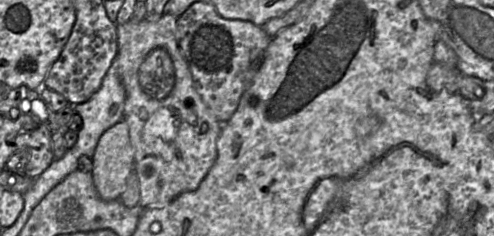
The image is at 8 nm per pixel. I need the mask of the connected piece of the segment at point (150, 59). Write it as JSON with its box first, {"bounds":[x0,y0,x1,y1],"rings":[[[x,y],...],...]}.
{"bounds":[139,48,175,100],"rings":[[[165,48],[151,50],[139,68],[139,83],[149,97],[156,100],[166,98],[175,84],[172,59]]]}

